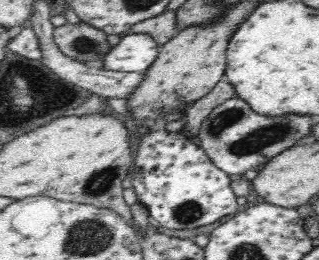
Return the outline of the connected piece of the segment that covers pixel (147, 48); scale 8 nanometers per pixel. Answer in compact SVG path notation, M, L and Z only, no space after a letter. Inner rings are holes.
M124 33L120 42L113 46L109 53L102 59L100 64L109 71L126 71L127 73L137 72L144 73L146 69L155 61L158 56L161 45L145 33Z

